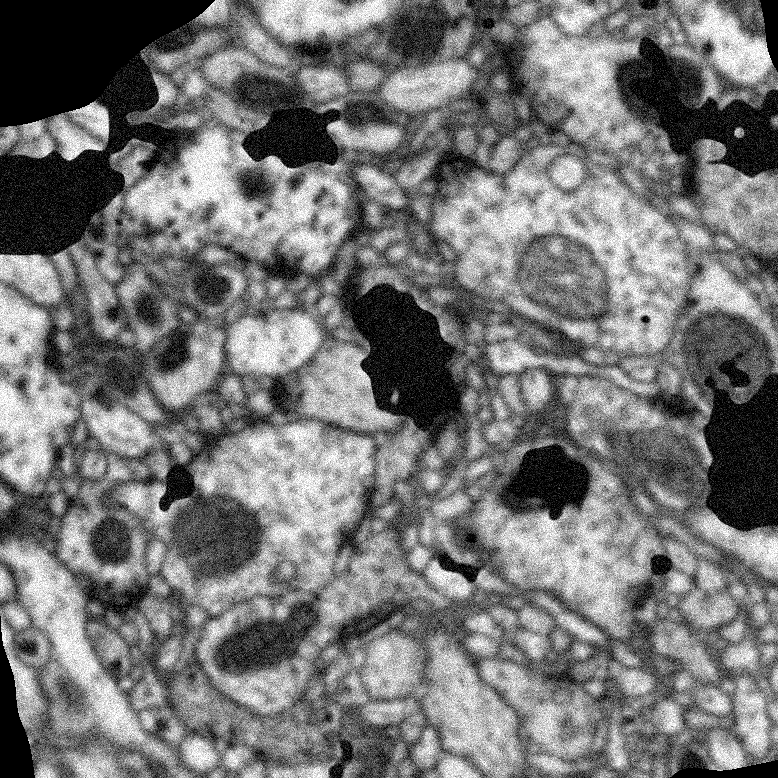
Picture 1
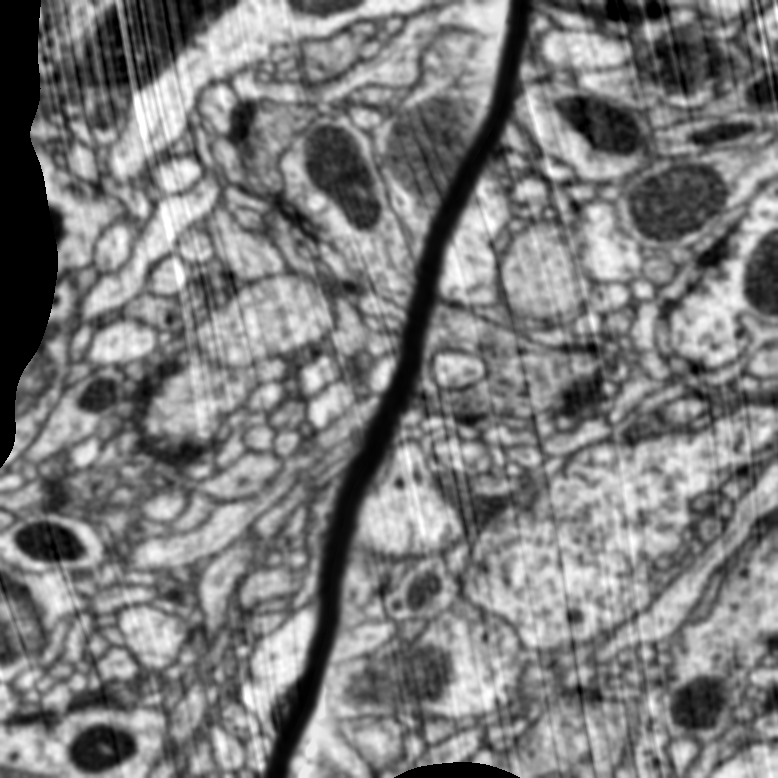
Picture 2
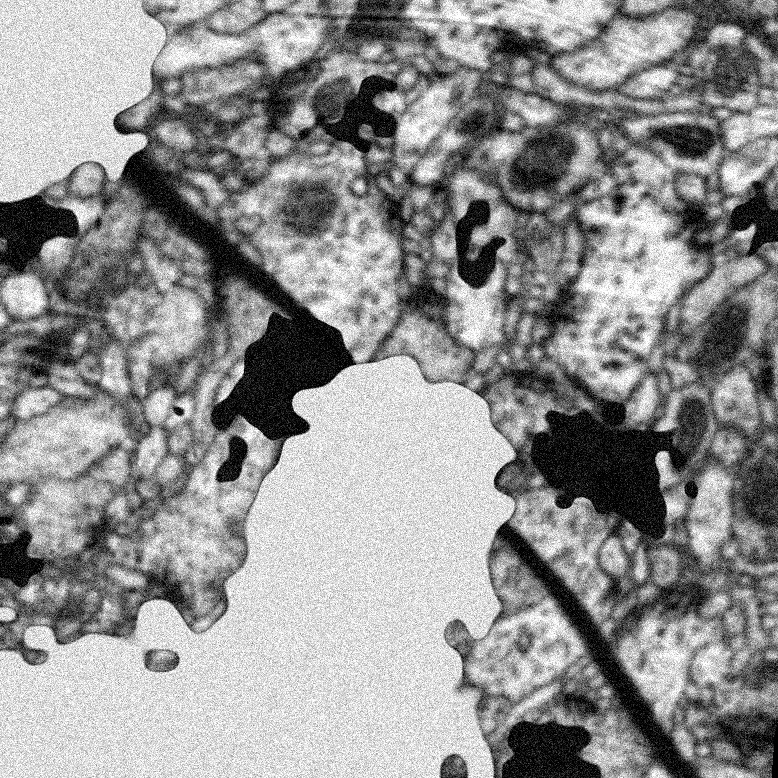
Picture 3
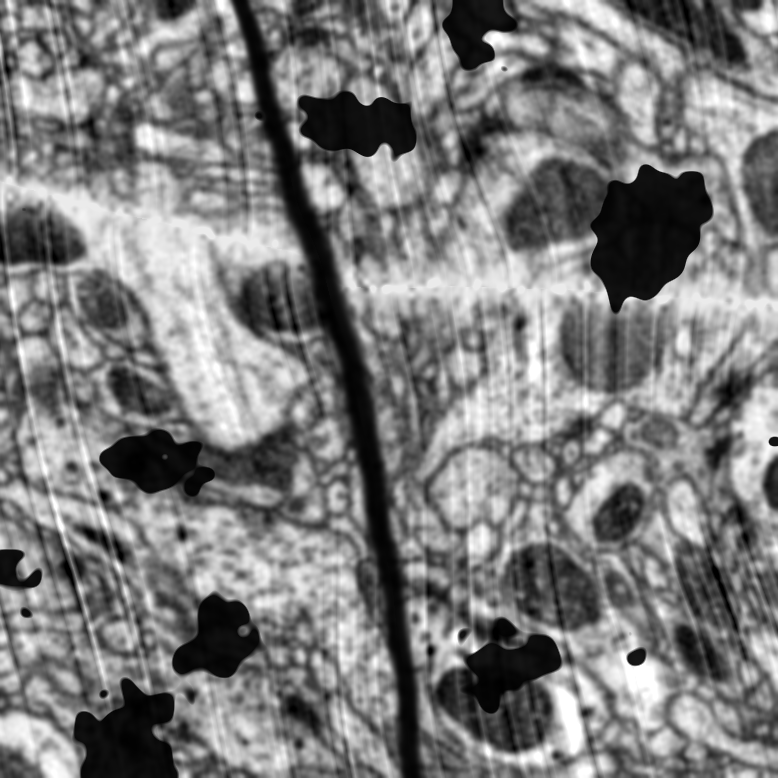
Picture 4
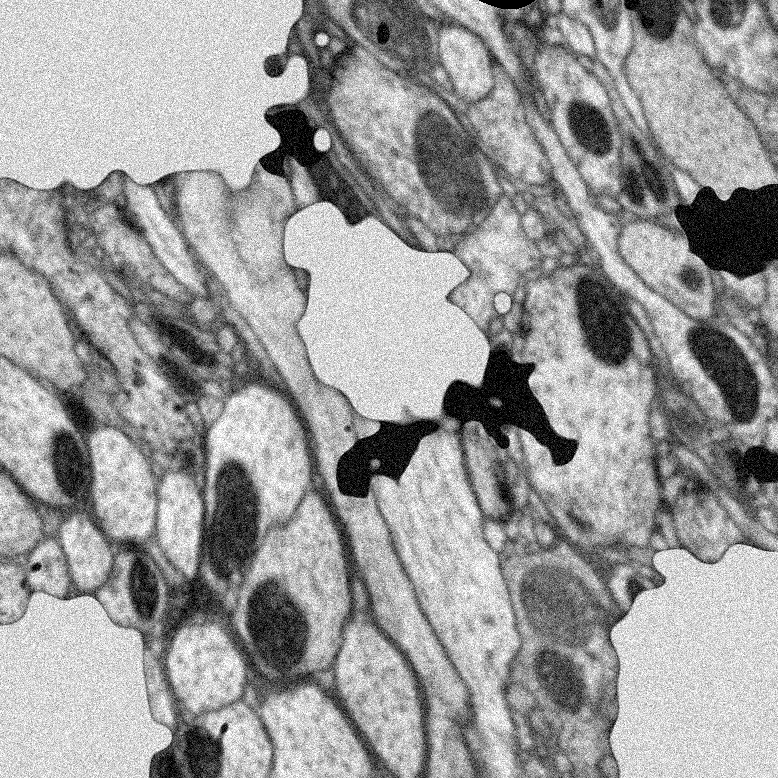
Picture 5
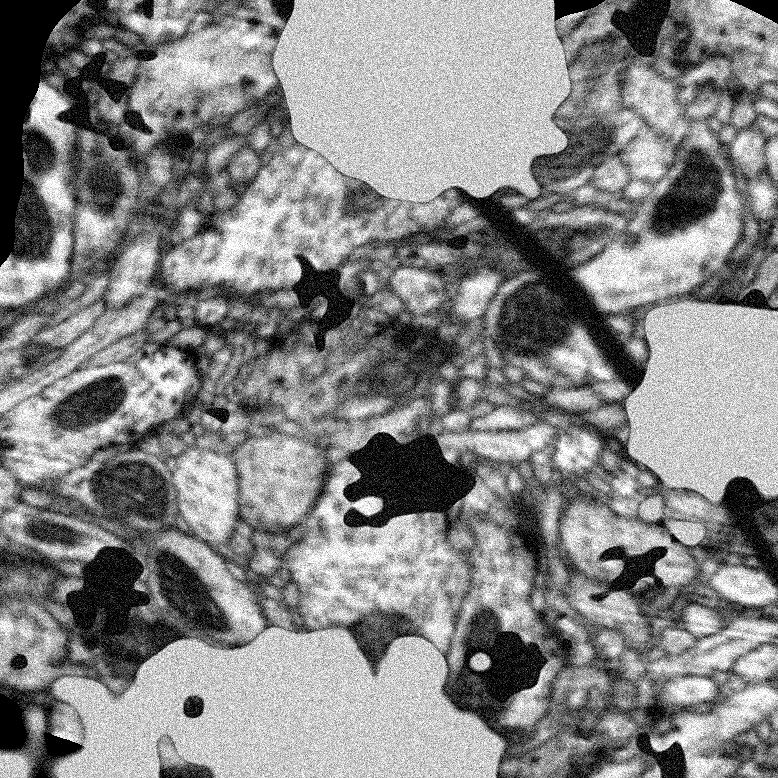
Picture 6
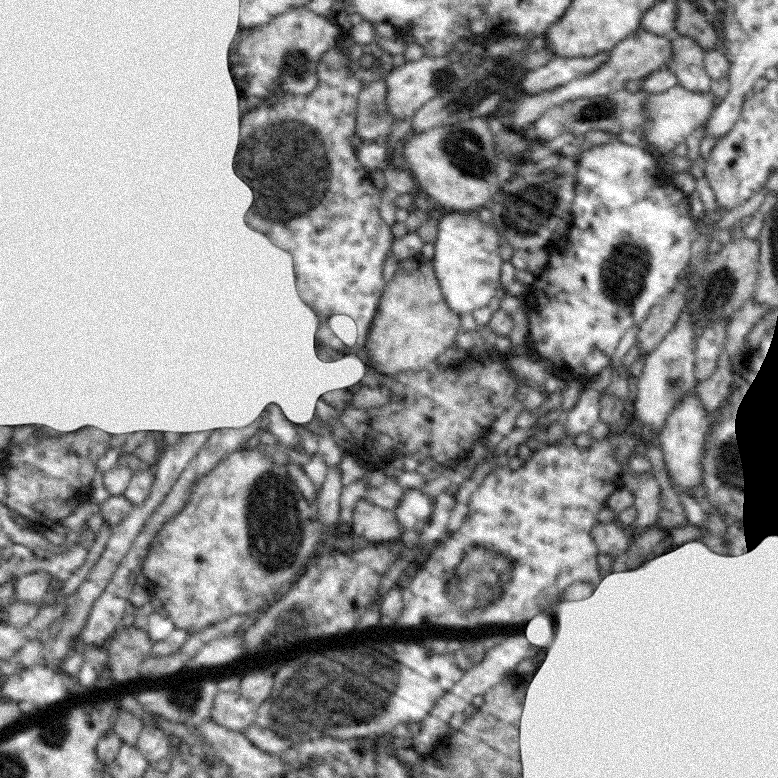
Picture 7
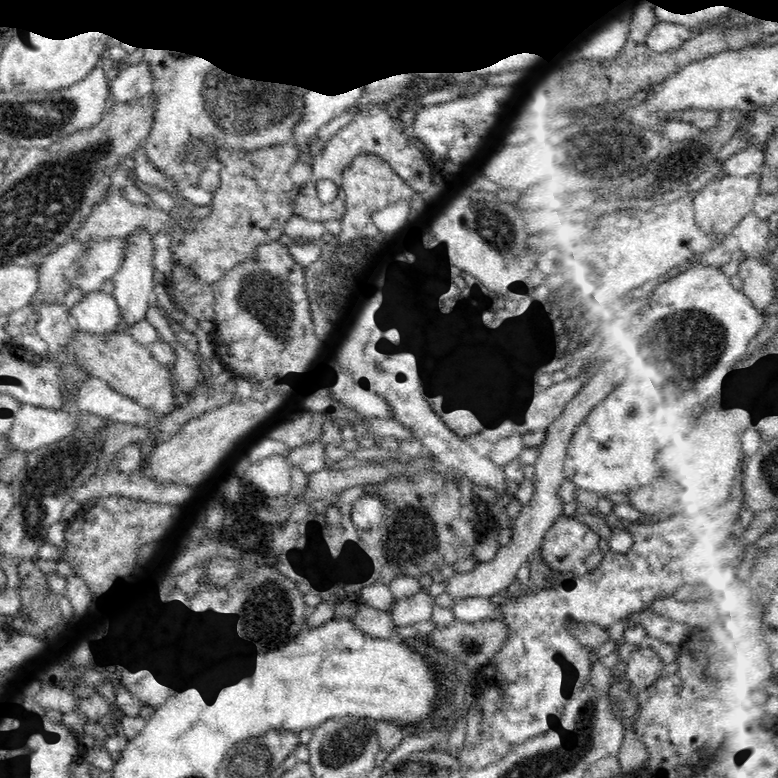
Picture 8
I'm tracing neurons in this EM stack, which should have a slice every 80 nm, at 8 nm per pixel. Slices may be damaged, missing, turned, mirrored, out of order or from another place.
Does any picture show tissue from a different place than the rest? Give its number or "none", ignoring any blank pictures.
5

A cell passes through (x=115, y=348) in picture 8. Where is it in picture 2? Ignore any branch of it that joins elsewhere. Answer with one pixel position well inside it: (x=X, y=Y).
(x=250, y=255)

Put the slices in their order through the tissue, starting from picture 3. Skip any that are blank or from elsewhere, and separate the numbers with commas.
3, 1, 7, 6, 2, 4, 8

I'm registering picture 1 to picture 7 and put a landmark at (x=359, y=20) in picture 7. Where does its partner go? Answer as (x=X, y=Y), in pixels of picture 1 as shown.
(x=54, y=485)

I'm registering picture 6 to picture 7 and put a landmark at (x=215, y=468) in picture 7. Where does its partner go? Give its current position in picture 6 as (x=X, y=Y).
(x=564, y=394)

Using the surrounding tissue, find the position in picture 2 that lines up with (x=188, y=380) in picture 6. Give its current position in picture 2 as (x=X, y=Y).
(x=680, y=340)

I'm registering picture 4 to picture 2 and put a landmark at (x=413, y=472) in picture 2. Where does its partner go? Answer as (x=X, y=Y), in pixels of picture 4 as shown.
(x=288, y=375)

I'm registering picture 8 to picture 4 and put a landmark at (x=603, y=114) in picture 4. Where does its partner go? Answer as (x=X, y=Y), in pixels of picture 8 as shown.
(x=184, y=252)

